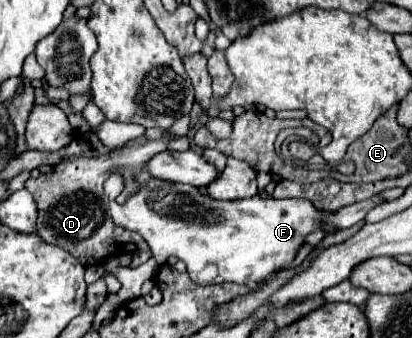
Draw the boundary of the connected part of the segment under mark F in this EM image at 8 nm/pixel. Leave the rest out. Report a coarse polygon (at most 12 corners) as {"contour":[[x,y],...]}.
{"contour":[[150,179],[116,225],[198,285],[260,283],[294,263],[306,235],[352,227],[380,197],[336,213],[308,199],[222,201]]}

